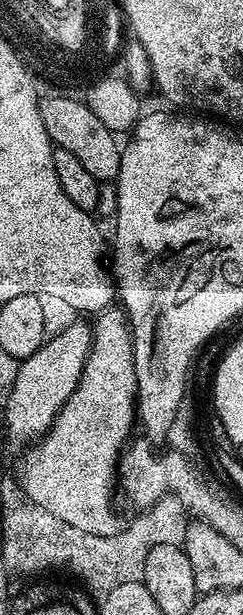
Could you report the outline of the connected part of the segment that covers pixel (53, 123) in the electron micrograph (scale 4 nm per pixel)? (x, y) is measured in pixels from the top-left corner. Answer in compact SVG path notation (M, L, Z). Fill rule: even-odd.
M53 95L41 103L41 116L47 129L47 137L54 147L62 147L67 149L67 153L72 153L98 183L112 184L116 180L121 168L122 144L117 144L118 136L99 121L99 117L84 101L80 98L72 99L69 95Z

